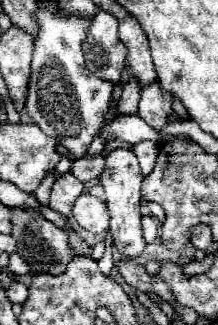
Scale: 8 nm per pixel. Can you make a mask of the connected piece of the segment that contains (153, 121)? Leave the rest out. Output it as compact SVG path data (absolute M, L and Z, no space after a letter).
M159 81L149 83L147 87L143 87L141 93L141 101L139 101L139 109L137 115L151 127L161 129L167 123L167 117L171 115L173 107L171 107L173 99L169 97L169 93L161 91Z

